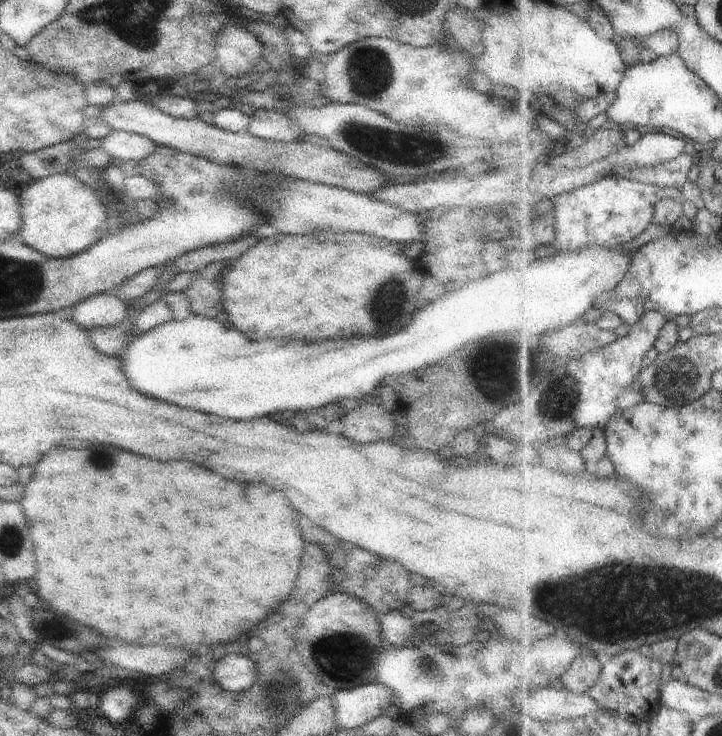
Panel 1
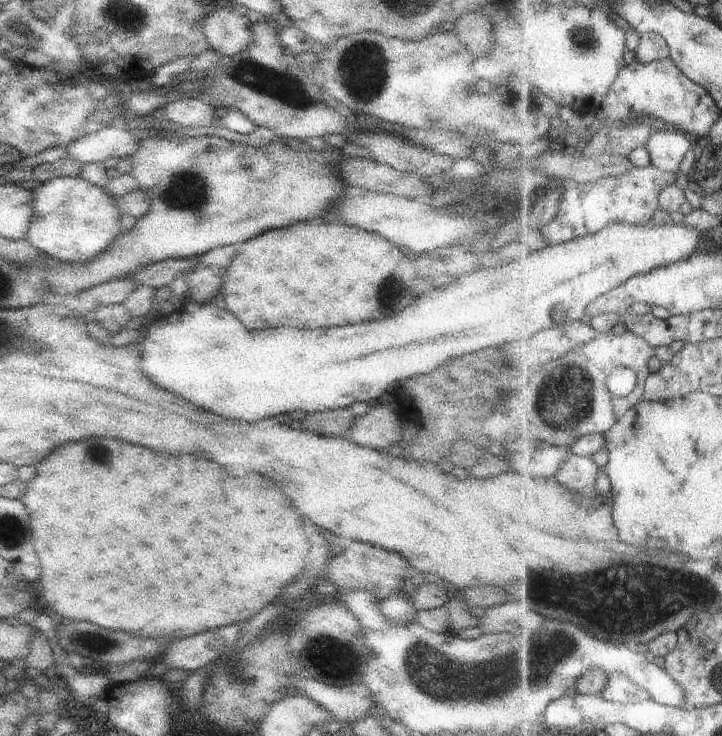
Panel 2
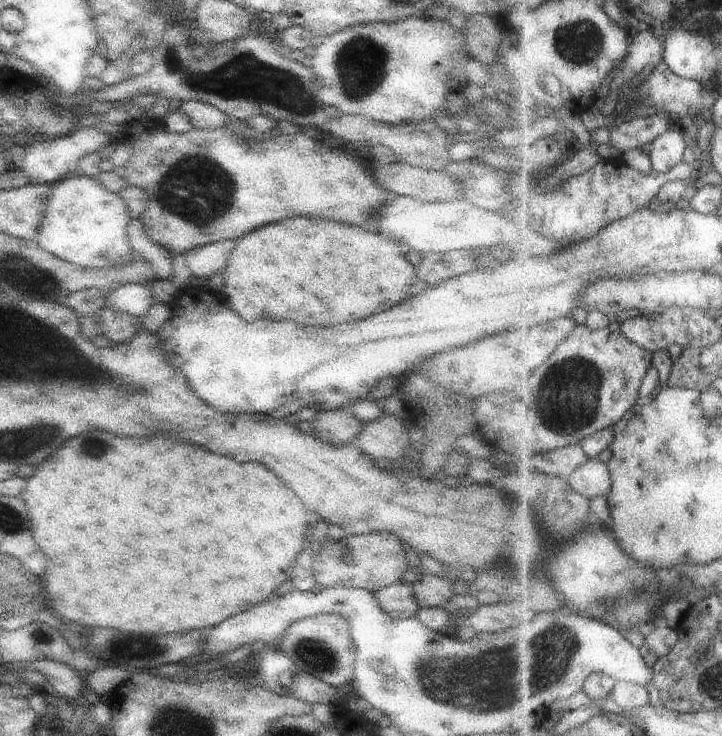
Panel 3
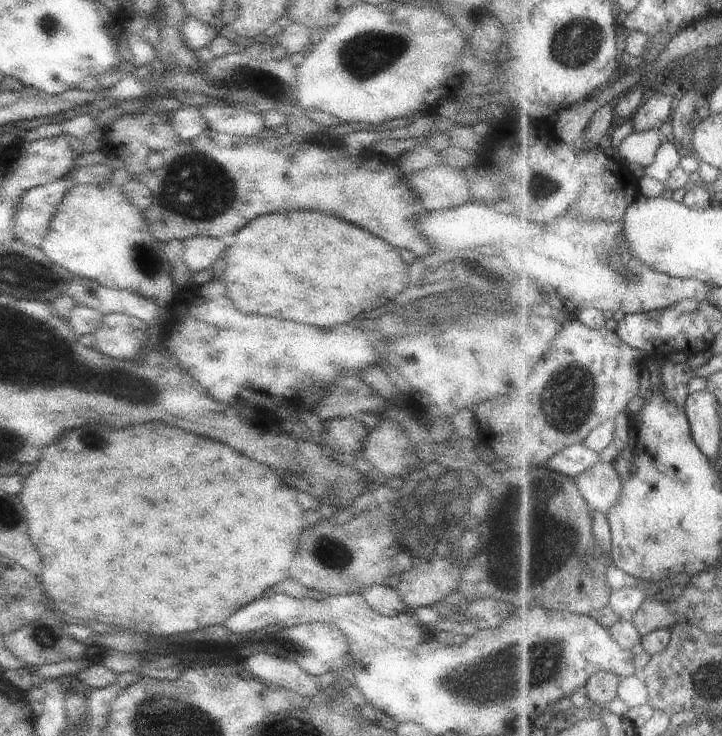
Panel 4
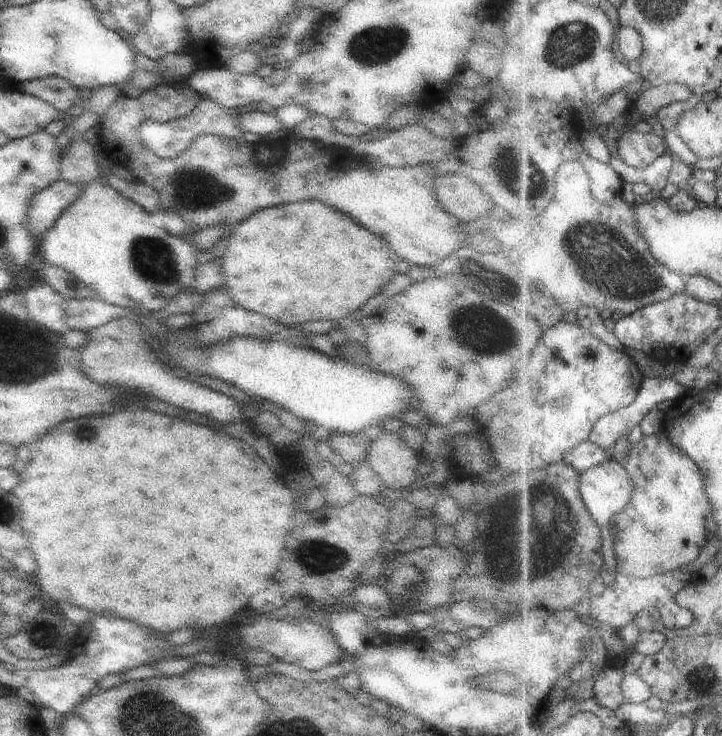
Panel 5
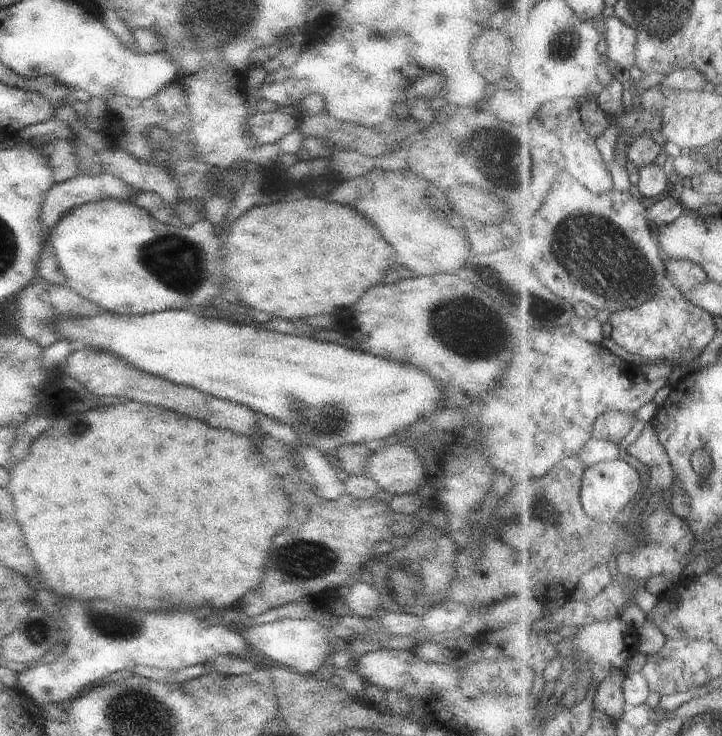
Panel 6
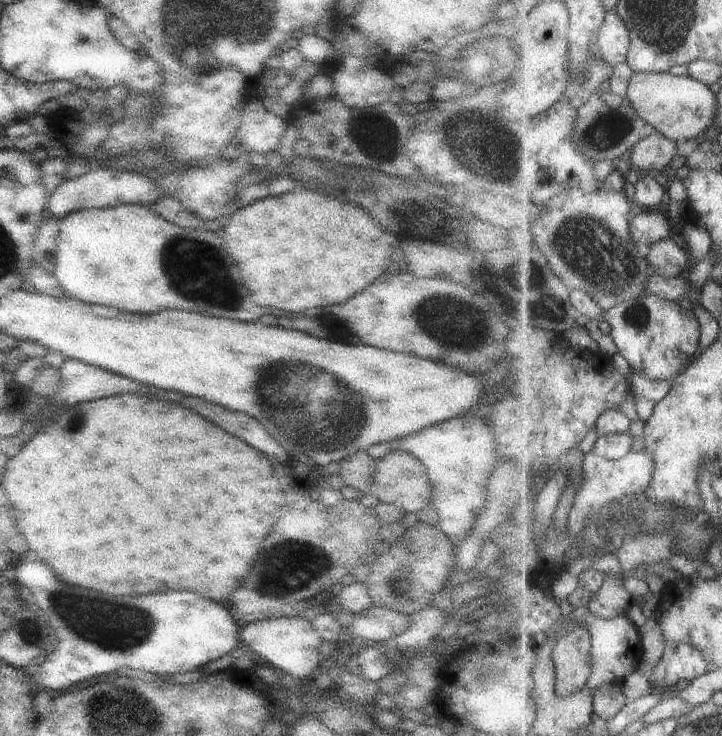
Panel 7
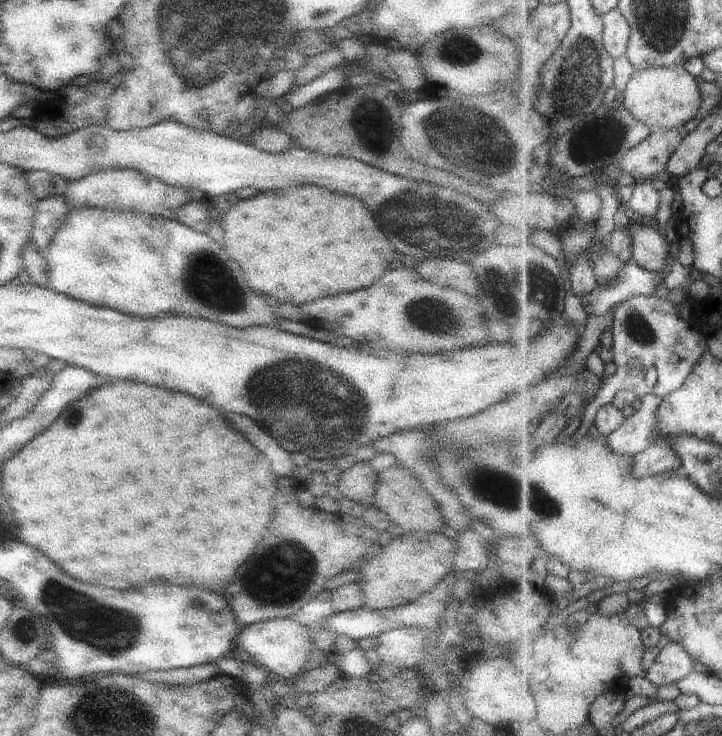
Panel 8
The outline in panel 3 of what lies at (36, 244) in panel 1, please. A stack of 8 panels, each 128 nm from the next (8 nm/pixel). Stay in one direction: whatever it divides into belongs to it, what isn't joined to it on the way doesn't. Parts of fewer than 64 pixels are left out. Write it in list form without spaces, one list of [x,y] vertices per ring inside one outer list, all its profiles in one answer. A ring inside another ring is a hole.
[[[72,173],[59,183],[53,184],[35,242],[54,258],[85,269],[115,269],[128,266],[134,260],[141,259],[131,249],[127,237],[127,226],[132,219],[124,199],[118,193],[107,191],[96,179]]]

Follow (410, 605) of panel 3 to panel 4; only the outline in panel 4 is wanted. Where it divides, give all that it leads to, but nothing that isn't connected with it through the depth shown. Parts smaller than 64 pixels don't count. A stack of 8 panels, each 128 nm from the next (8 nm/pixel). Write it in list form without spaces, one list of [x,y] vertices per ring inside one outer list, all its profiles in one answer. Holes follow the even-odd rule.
[[[386,585],[367,586],[361,591],[361,596],[371,606],[371,610],[383,616],[390,617],[409,611],[397,590]]]

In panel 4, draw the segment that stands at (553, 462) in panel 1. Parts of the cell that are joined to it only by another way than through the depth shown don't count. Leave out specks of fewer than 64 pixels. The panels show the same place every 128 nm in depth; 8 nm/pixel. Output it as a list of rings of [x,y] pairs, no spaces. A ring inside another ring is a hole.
[[[599,462],[578,474],[576,483],[588,502],[589,510],[609,514],[621,496],[621,476],[613,463]]]

